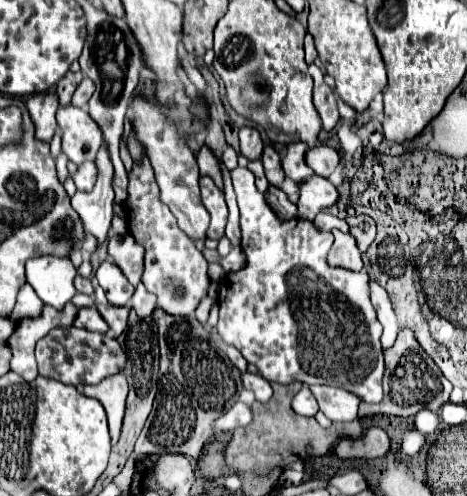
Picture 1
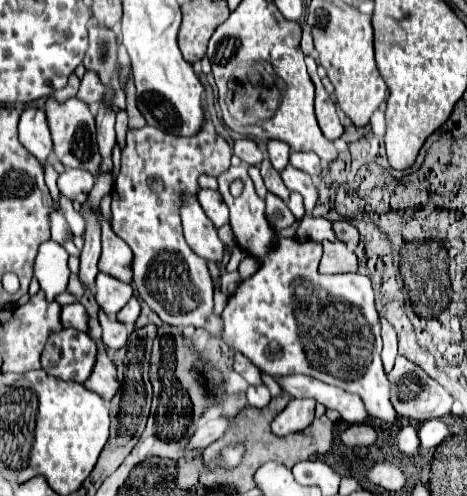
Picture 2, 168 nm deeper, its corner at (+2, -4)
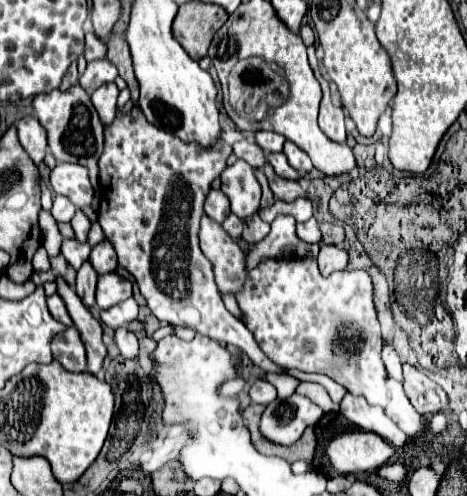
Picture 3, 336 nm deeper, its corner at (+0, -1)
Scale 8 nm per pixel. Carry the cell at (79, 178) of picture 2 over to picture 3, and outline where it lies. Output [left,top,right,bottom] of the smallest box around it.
[50,163,94,209]

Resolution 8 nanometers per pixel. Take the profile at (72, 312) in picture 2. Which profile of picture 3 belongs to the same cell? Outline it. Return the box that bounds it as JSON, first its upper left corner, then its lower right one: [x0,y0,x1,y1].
[46,295,72,327]

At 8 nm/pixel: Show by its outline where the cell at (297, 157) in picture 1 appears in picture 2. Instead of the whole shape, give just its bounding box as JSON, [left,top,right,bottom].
[268,140,290,172]

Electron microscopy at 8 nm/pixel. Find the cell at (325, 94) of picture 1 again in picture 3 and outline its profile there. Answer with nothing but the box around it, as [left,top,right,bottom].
[308,47,346,143]

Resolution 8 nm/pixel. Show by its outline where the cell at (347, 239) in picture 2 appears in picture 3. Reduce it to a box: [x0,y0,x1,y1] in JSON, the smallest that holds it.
[320,223,344,245]

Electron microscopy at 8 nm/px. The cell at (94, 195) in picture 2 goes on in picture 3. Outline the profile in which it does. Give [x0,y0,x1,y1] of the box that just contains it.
[88,241,118,275]

